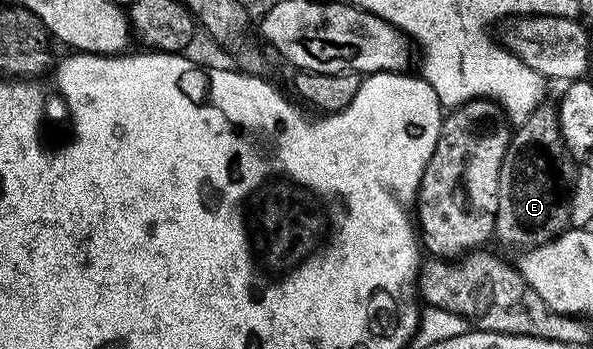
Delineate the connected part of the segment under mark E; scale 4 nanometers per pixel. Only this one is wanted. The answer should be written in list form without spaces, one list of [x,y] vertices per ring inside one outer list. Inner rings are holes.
[[[556,103],[540,104],[523,123],[516,125],[515,131],[509,137],[507,154],[499,170],[496,239],[501,239],[505,244],[514,244],[517,250],[524,250],[546,244],[548,240],[554,240],[566,231],[571,224],[569,215],[573,187],[577,181],[577,169],[575,158],[567,150],[563,134],[559,130]]]

